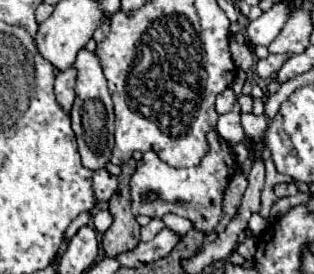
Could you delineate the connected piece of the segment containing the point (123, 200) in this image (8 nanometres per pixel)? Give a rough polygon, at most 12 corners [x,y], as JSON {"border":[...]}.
{"border":[[135,160],[121,166],[119,188],[109,200],[113,226],[101,244],[115,258],[139,244],[131,214],[129,178]]}

